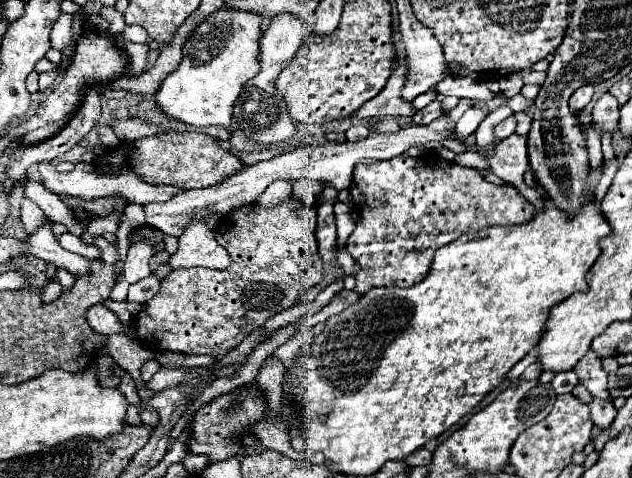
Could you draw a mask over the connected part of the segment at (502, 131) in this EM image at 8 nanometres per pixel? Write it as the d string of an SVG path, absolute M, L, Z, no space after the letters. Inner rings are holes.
M507 117L505 121L501 121L497 127L495 127L495 137L497 139L505 139L507 135L511 135L515 131L515 119L513 117Z

